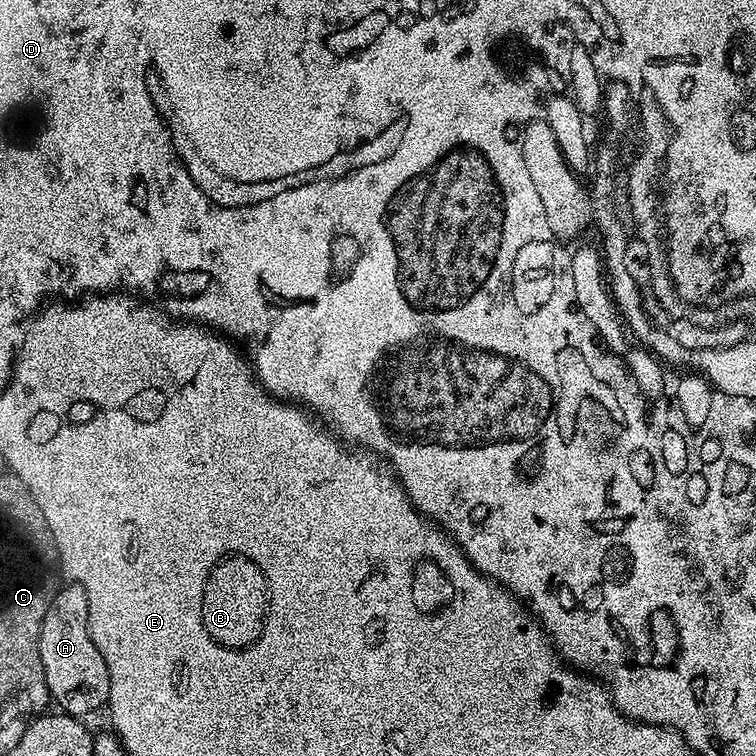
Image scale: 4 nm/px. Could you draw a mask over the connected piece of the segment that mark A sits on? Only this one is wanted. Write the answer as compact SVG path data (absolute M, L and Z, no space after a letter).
M75 582L65 583L60 593L48 602L46 618L40 631L40 657L46 678L48 695L61 713L77 718L88 718L91 712L105 707L110 694L110 674L106 662L94 646L88 629L86 590Z

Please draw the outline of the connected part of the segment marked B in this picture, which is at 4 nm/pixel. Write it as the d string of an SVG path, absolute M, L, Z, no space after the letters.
M224 548L204 568L204 580L196 588L196 640L204 636L204 644L212 644L220 652L252 652L268 636L268 620L272 620L272 576L264 572L264 564L256 556Z

